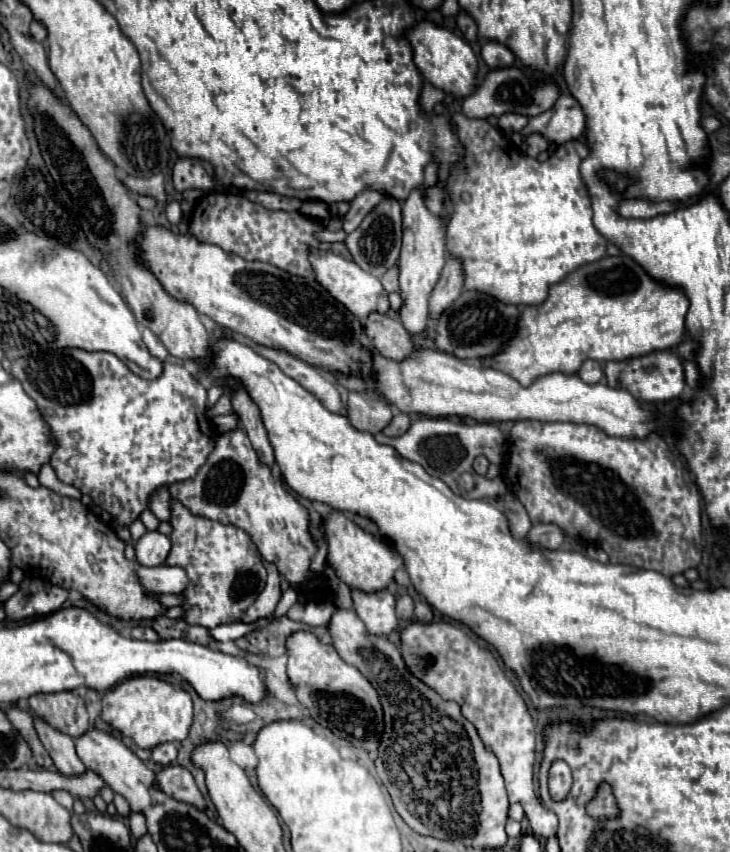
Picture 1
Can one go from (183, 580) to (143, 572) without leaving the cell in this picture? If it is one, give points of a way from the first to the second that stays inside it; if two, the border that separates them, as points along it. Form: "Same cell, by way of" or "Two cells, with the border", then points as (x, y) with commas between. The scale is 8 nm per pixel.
Same cell, by way of (163, 575)

